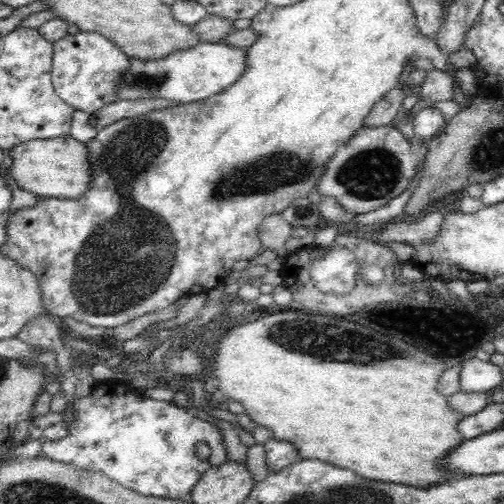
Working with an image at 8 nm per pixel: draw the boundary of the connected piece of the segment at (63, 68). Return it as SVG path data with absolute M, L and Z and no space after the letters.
M78 32L54 42L52 56L52 83L58 96L72 108L80 108L92 115L98 108L117 100L114 81L129 67L129 57L104 36Z

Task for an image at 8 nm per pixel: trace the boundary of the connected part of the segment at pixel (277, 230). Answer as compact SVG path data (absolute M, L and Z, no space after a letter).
M281 214L266 216L257 228L262 248L274 251L276 257L284 257L288 254L285 246L291 237L290 230L292 225L286 222Z

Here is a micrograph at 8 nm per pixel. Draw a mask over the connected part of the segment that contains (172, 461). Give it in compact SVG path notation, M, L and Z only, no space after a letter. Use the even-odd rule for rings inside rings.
M110 381L110 386L100 386L100 390L95 386L88 396L73 398L70 410L72 417L64 419L68 431L66 436L53 441L41 440L41 454L59 463L102 473L142 496L182 501L190 500L190 489L206 470L227 462L225 447L221 443L222 433L211 423L201 419L190 420L194 416L178 410L176 404L144 400L134 392L126 392L125 386L114 381ZM198 442L206 442L211 448L211 456L206 462L196 457L194 450Z

